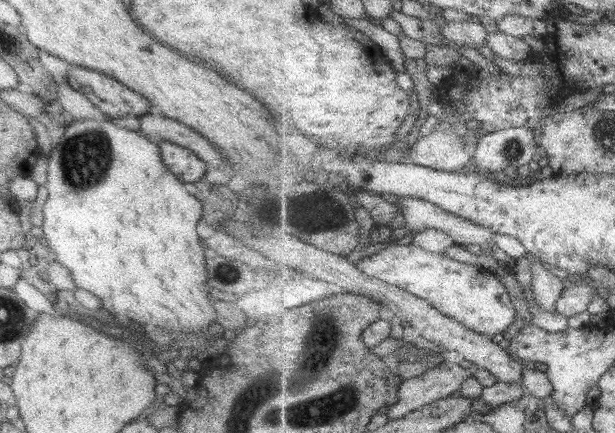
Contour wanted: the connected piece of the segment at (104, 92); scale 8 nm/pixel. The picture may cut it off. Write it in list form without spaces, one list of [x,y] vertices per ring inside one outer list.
[[[70,65],[66,71],[66,81],[93,106],[104,111],[105,116],[123,118],[130,114],[145,115],[154,111],[153,106],[150,106],[142,96],[99,72]]]

